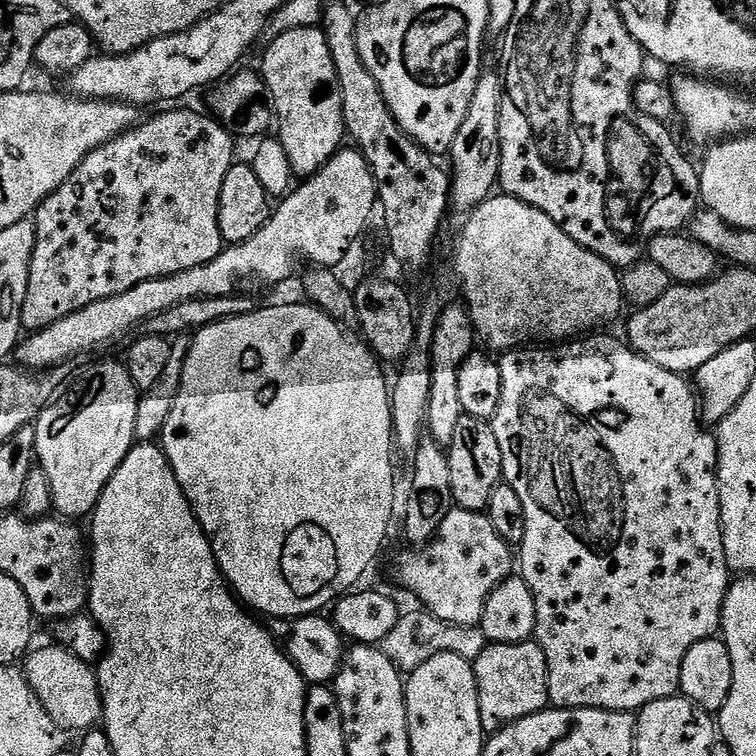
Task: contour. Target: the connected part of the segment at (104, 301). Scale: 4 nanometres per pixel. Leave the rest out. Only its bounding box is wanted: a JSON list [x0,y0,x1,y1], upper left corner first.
[14,150,378,370]

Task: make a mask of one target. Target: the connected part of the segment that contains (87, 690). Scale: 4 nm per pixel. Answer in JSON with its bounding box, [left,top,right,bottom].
[22,646,104,734]

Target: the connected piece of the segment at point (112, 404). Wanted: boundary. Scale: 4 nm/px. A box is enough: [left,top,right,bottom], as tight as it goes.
[34,360,141,518]

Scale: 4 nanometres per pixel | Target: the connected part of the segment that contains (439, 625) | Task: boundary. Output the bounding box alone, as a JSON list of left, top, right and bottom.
[378,611,486,673]

